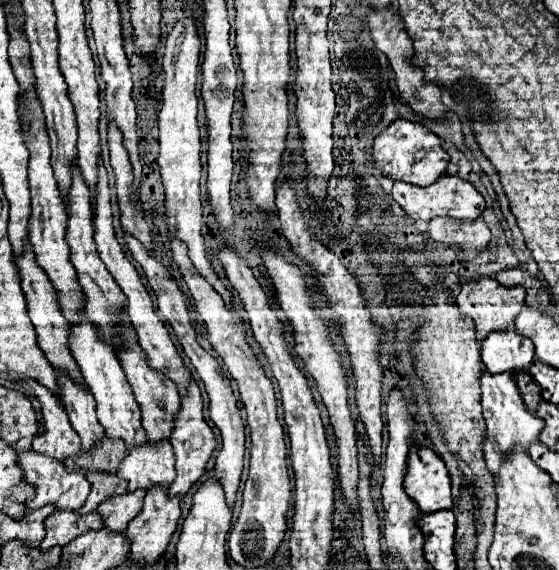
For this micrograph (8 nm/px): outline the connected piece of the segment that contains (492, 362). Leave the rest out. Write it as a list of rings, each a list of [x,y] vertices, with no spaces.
[[[493,332],[481,344],[481,358],[491,374],[527,370],[533,362],[533,344],[517,332]]]

